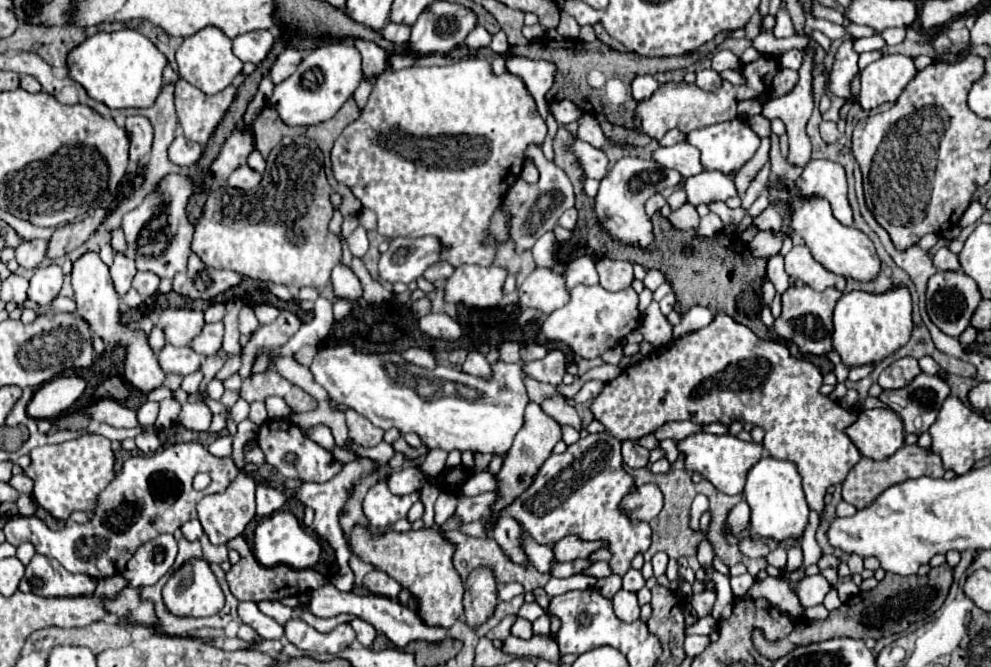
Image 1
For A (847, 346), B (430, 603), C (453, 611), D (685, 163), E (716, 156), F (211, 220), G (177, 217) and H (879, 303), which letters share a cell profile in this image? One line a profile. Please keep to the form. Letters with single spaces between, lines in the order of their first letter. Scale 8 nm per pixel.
A H
B C
D
E
F
G

